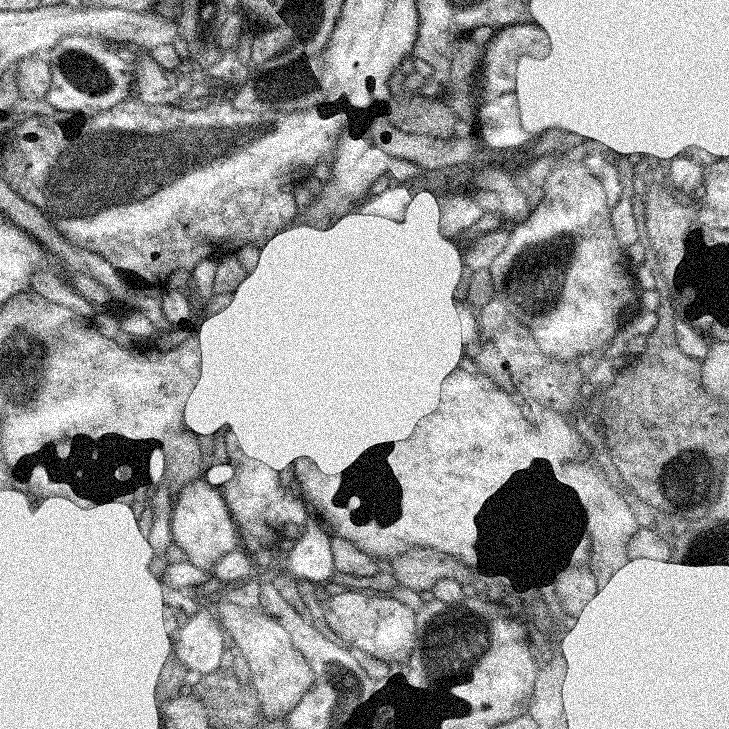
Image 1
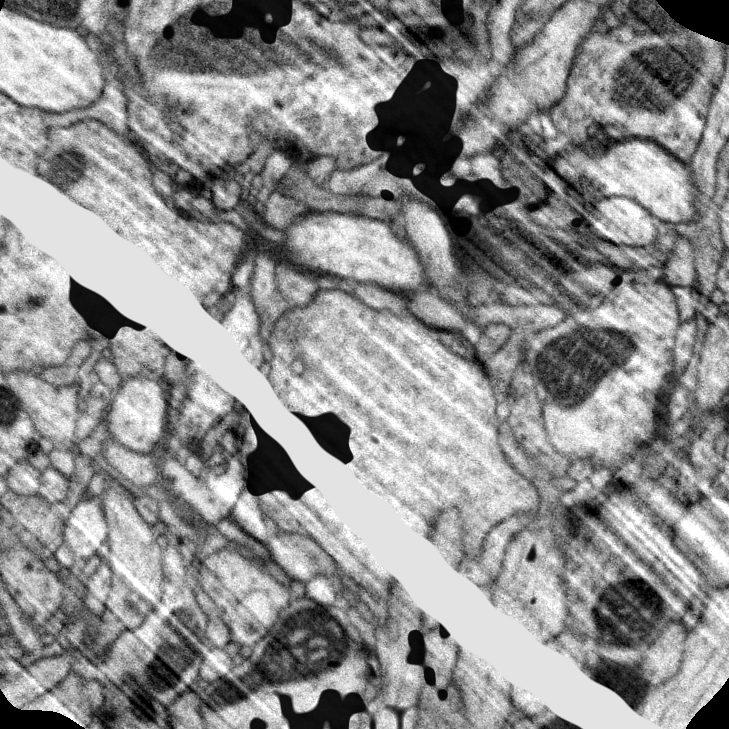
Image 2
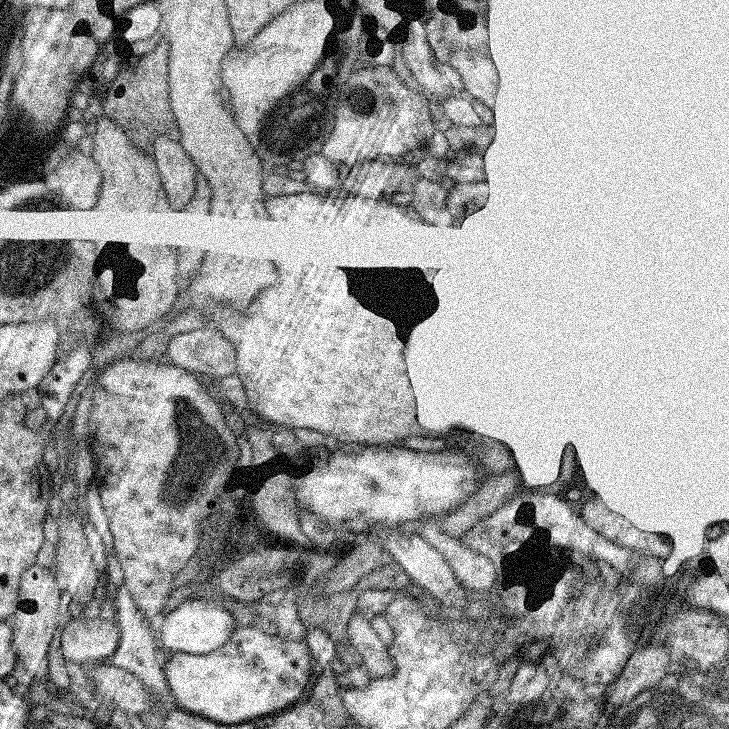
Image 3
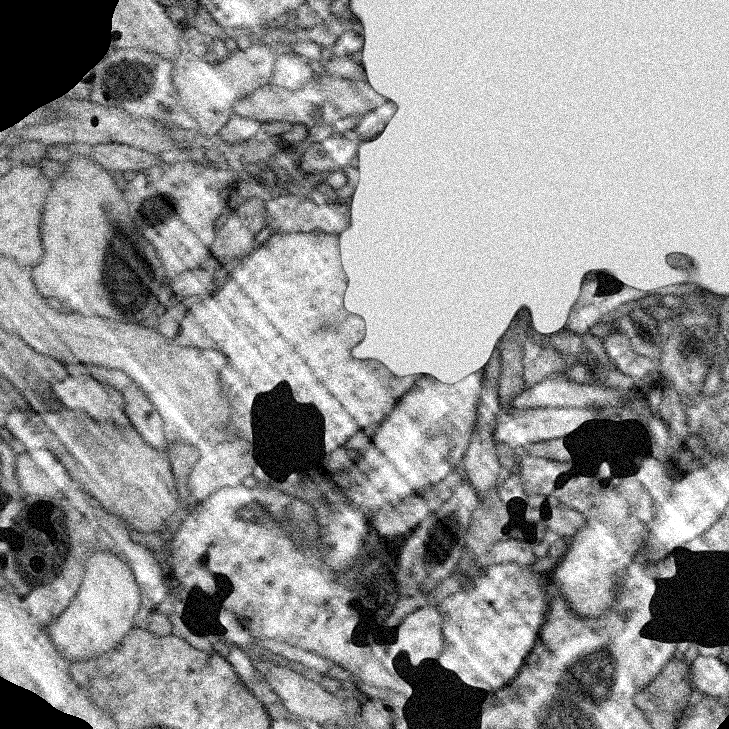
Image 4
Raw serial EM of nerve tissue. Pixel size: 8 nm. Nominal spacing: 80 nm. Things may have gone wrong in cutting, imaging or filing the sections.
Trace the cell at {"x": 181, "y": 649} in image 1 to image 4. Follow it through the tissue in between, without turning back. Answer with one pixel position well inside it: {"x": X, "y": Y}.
{"x": 291, "y": 71}

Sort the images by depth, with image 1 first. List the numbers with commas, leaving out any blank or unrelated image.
1, 2, 3, 4

